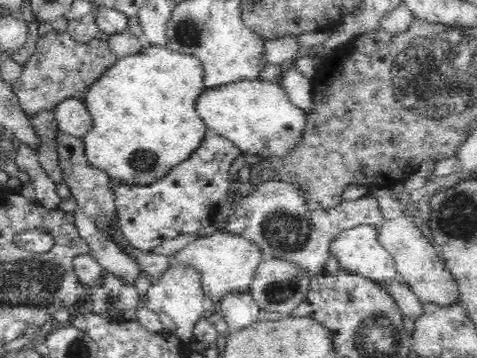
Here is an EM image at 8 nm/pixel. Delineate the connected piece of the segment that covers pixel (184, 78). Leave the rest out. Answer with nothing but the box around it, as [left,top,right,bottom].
[84,45,212,184]

